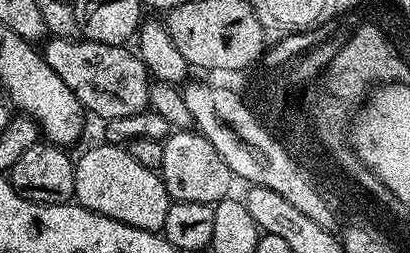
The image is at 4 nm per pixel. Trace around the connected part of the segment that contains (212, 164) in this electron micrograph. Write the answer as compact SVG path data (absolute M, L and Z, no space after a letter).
M172 130L163 143L163 152L165 158L162 159L158 172L163 177L163 184L172 201L197 201L214 205L232 194L233 176L229 165L221 161L221 153L217 153L217 149L213 149L209 140L198 131Z

